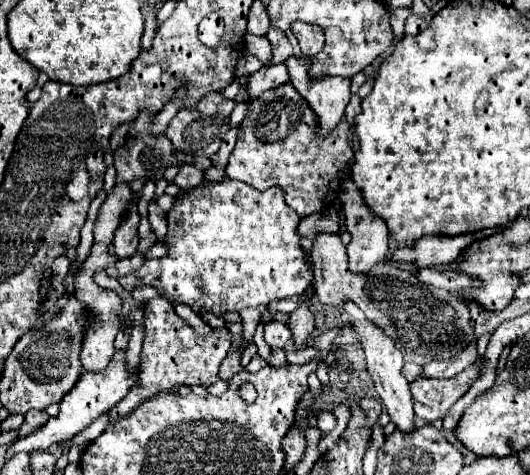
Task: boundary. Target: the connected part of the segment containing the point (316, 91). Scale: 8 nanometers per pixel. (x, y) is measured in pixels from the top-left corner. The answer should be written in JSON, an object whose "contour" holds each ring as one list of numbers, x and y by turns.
{"contour":[[292,56,288,60,290,84,302,94,308,106,312,106,312,112,320,118,320,126,324,126,324,130,332,130,332,126,338,126,342,120,350,100,350,80,326,76,318,82,310,82,308,66,308,60,298,60]]}

